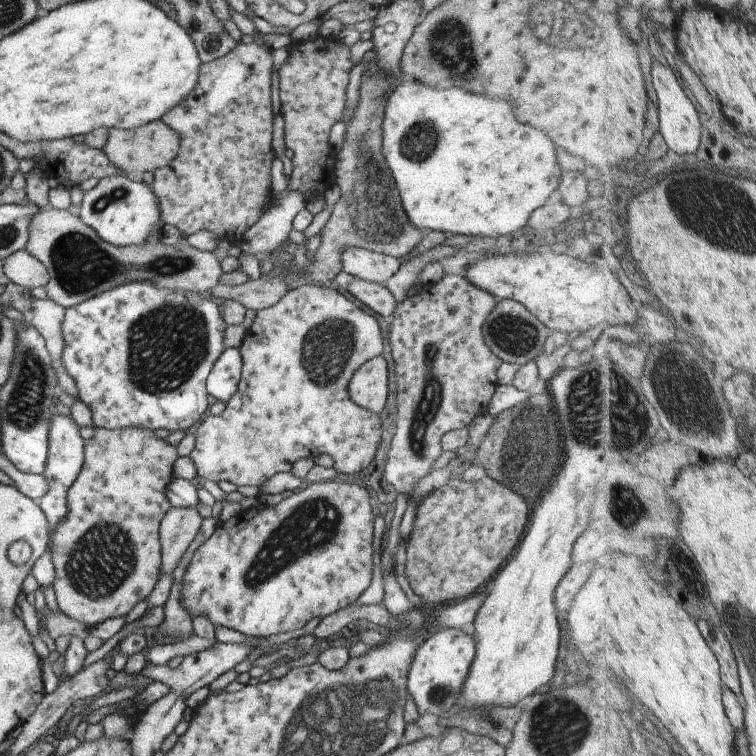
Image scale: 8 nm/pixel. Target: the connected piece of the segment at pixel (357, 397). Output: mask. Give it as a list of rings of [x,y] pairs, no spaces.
[[[381,355],[365,361],[347,383],[349,398],[360,407],[381,412],[387,394],[387,367]]]

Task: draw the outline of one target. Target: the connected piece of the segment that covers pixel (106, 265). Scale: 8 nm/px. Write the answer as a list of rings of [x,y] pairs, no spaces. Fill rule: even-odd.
[[[43,208],[33,215],[24,249],[33,258],[36,258],[47,271],[48,279],[44,286],[46,298],[64,309],[132,282],[146,282],[157,290],[207,292],[219,283],[219,275],[223,273],[220,262],[215,260],[209,251],[199,251],[191,247],[185,240],[171,246],[159,242],[157,235],[153,234],[151,238],[138,245],[120,247],[105,242],[101,240],[100,236],[97,236],[92,228],[81,222],[73,210]]]

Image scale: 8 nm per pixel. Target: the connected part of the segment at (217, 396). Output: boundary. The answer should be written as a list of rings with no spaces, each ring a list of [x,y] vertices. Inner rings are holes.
[[[225,349],[211,365],[206,378],[206,391],[214,401],[227,402],[237,390],[242,358],[238,349]]]

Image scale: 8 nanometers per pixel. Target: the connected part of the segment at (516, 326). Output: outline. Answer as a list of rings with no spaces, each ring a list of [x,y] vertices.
[[[501,299],[493,305],[492,311],[485,315],[480,333],[487,348],[501,362],[510,362],[520,367],[541,354],[549,329],[516,300]]]

